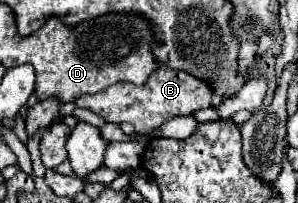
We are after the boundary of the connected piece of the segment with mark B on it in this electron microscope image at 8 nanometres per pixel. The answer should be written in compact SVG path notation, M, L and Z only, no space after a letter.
M160 66L144 86L134 84L112 84L106 90L98 94L84 94L76 100L80 108L90 108L96 114L104 116L108 122L122 124L130 122L138 134L150 134L152 130L160 128L166 120L174 116L190 116L200 108L212 106L212 86L208 82L184 72L184 70L172 70L168 66Z

